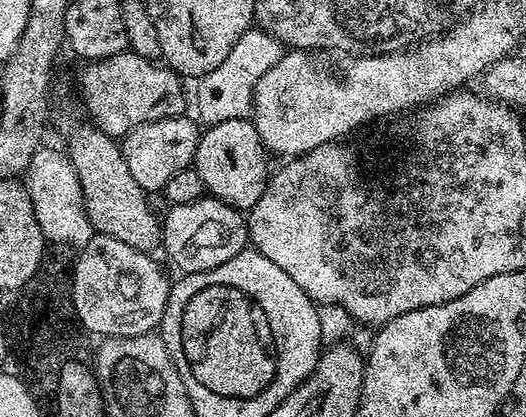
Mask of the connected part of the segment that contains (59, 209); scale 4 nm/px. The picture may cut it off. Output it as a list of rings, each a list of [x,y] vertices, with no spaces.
[[[43,146],[32,158],[28,169],[28,187],[34,206],[36,220],[40,222],[40,228],[47,240],[50,236],[55,239],[72,238],[75,236],[77,244],[81,248],[88,243],[91,235],[87,233],[91,229],[90,219],[84,206],[84,198],[80,188],[80,178],[76,176],[76,170],[72,166],[69,155],[65,151],[57,152],[54,148]]]

